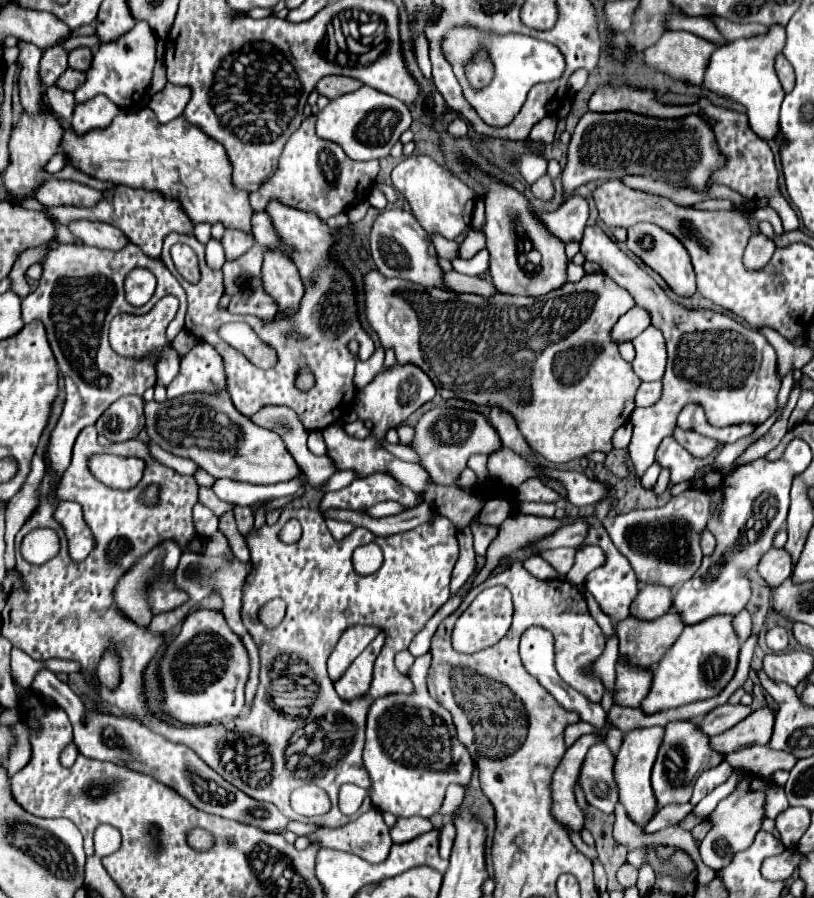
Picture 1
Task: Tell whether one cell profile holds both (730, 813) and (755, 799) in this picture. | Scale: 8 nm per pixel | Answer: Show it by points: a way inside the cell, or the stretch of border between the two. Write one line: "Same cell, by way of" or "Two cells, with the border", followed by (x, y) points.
Same cell, by way of (744, 805)

